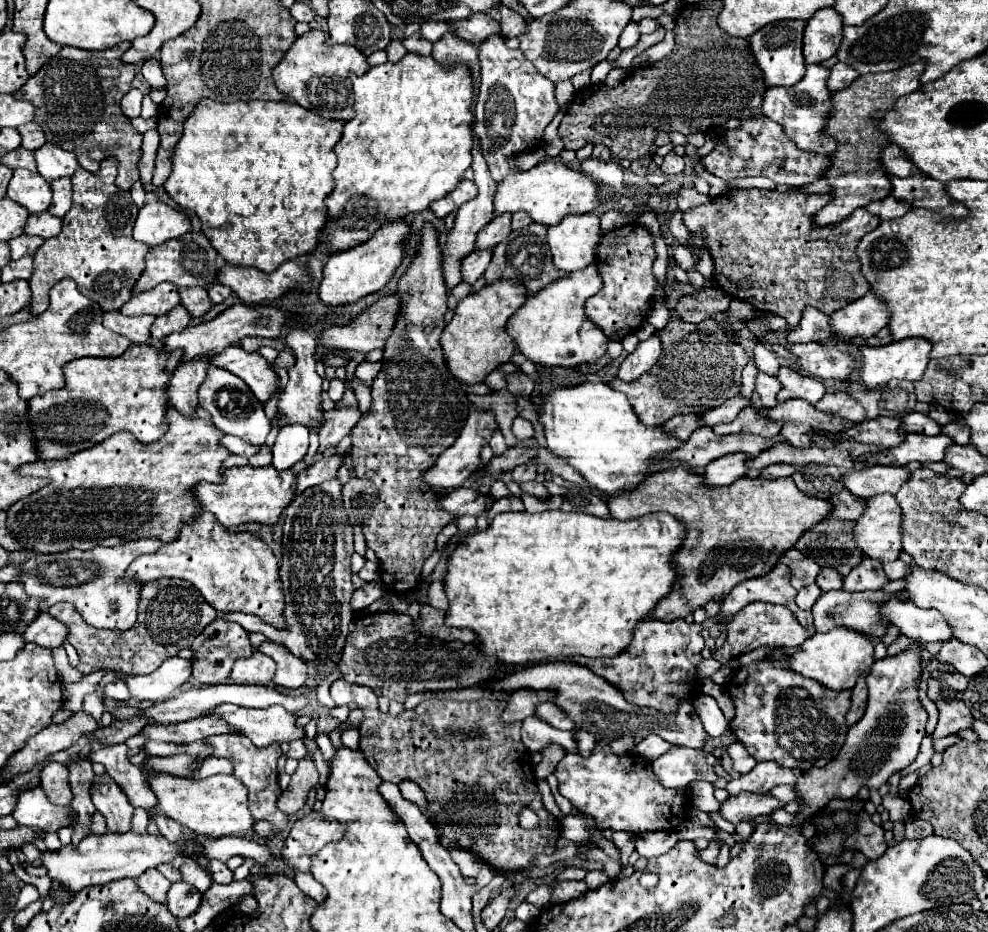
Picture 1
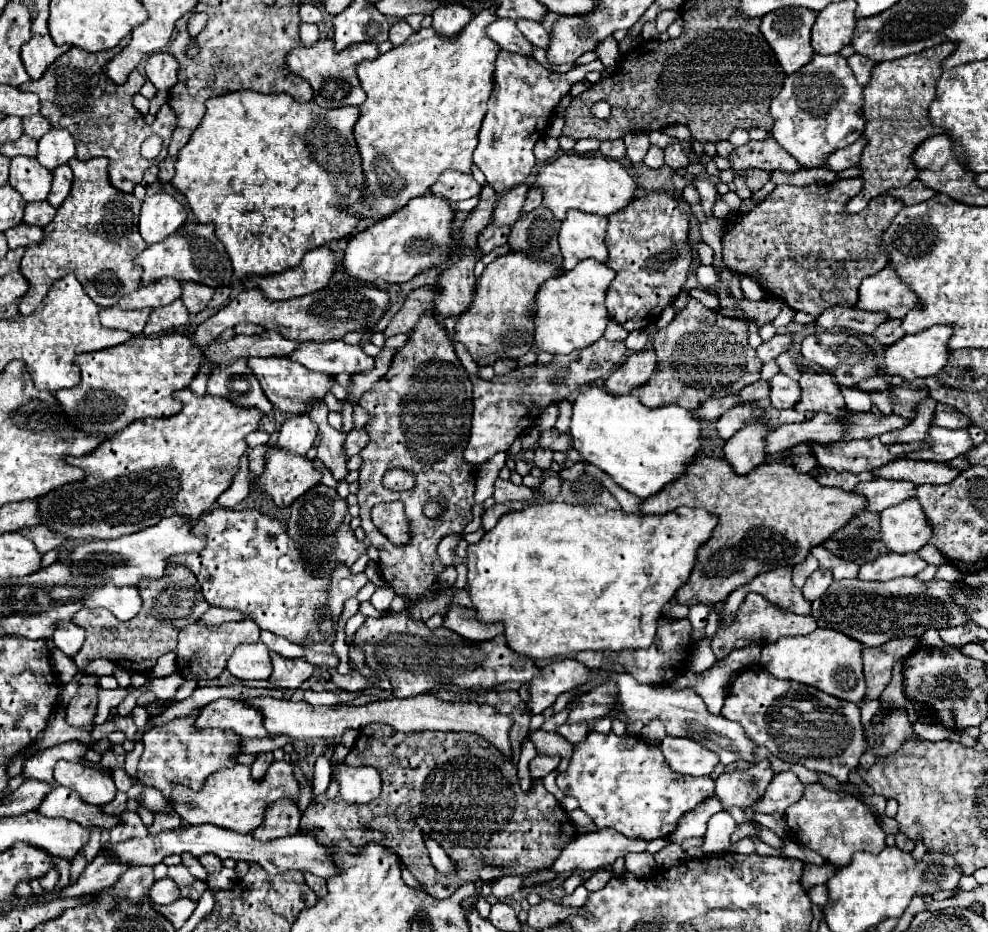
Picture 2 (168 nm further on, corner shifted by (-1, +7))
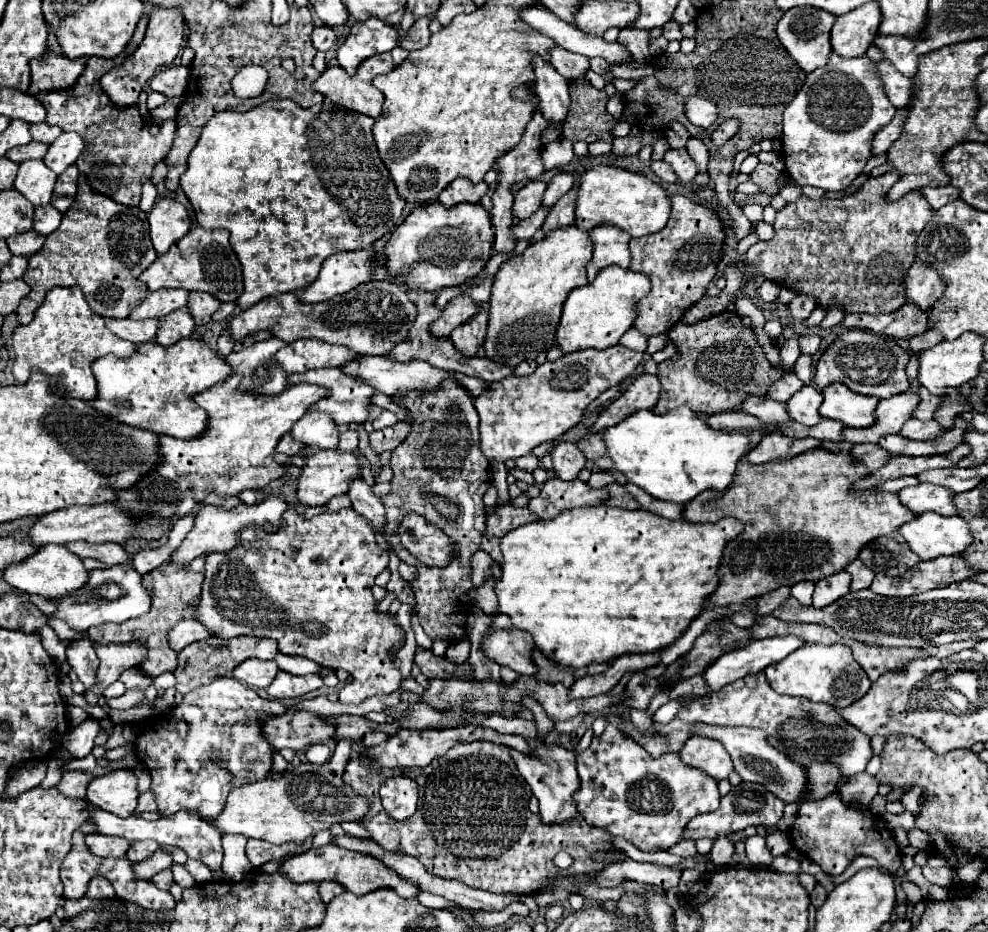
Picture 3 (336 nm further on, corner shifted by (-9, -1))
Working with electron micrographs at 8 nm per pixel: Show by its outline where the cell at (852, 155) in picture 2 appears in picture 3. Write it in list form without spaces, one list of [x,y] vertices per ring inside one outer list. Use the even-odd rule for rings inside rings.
[[[898,111],[898,113],[894,115],[894,119],[892,119],[882,131],[876,133],[876,137],[874,137],[874,141],[872,141],[872,157],[886,153],[888,147],[898,139],[898,135],[900,135],[900,131],[902,131],[902,119],[904,119],[904,117],[906,117],[906,111]]]

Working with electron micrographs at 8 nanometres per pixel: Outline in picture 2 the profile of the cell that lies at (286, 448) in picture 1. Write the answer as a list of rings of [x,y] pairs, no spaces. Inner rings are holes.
[[[296,415],[282,423],[278,431],[278,447],[296,455],[304,455],[314,445],[316,435],[318,427],[314,427],[314,421],[306,419],[306,415]]]

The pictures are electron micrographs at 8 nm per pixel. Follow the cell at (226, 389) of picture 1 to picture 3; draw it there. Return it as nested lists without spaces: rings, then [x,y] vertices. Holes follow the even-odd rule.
[[[272,337],[268,341],[254,343],[248,349],[232,351],[226,355],[226,363],[232,367],[232,375],[240,375],[240,391],[254,391],[264,397],[282,393],[286,387],[286,371],[274,363],[274,351],[282,347],[284,341]]]

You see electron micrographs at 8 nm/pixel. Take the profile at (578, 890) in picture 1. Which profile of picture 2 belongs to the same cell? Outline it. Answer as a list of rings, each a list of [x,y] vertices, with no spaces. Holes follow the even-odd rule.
[[[600,870],[596,874],[594,874],[586,883],[584,883],[584,887],[588,889],[588,891],[598,891],[598,889],[602,889],[608,881],[610,881],[611,873],[605,870]]]

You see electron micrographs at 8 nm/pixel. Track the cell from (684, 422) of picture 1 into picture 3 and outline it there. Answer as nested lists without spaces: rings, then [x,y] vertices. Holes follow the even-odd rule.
[[[748,397],[748,399],[744,399],[744,403],[738,409],[746,411],[746,413],[752,413],[766,423],[778,423],[778,421],[788,421],[790,419],[786,415],[786,409],[784,409],[782,403],[774,403],[766,397]]]

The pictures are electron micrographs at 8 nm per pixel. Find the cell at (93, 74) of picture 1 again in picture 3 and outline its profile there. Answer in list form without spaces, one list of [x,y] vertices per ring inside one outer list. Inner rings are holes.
[[[122,55],[114,57],[114,61],[90,57],[86,61],[84,73],[76,79],[76,83],[70,89],[48,91],[48,93],[42,91],[34,97],[46,107],[48,111],[46,121],[50,125],[58,125],[62,127],[62,131],[76,131],[84,139],[86,153],[78,157],[76,165],[80,173],[90,179],[94,191],[104,191],[104,195],[110,195],[114,201],[122,205],[138,205],[142,185],[150,181],[156,163],[168,155],[174,137],[150,135],[150,115],[146,111],[146,95],[142,95],[136,105],[118,107],[110,103],[106,93],[100,89],[100,77],[122,61],[124,61]]]

